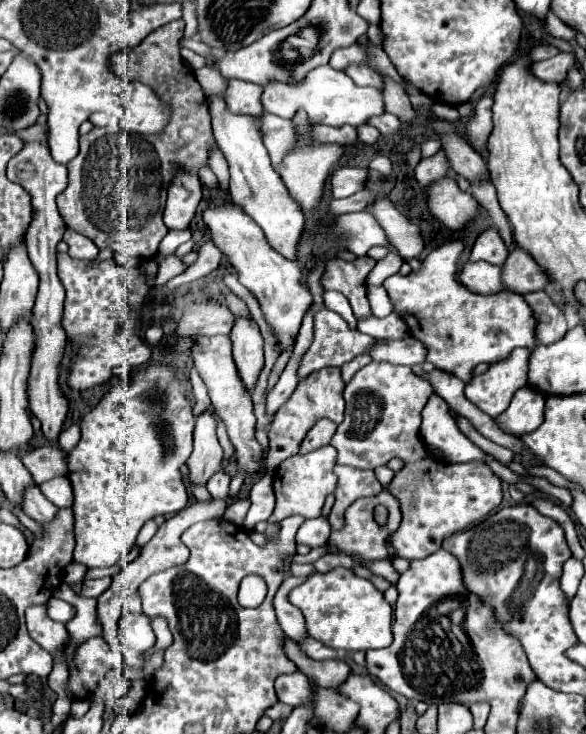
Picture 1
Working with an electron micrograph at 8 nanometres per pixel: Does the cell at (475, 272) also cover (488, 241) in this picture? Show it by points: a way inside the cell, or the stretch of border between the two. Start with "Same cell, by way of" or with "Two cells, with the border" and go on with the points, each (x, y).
Two cells, with the border (469, 262), (486, 261), (486, 263), (491, 263), (492, 265), (502, 267)

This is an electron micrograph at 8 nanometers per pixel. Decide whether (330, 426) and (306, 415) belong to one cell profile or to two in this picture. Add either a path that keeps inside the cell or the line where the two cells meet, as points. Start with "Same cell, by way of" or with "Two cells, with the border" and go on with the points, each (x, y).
Two cells, with the border (299, 452), (300, 443), (306, 437), (306, 433), (311, 429), (311, 426), (315, 425), (316, 421), (328, 418), (337, 424)

